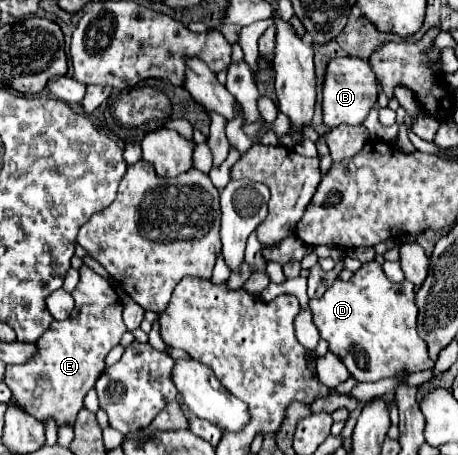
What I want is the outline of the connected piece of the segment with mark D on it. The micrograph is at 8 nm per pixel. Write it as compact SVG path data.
M373 261L361 265L347 283L337 279L321 299L311 299L309 307L321 339L327 339L329 351L345 361L351 377L357 381L381 381L401 373L427 371L435 365L417 333L413 295L415 291L409 281L391 283L381 265Z

